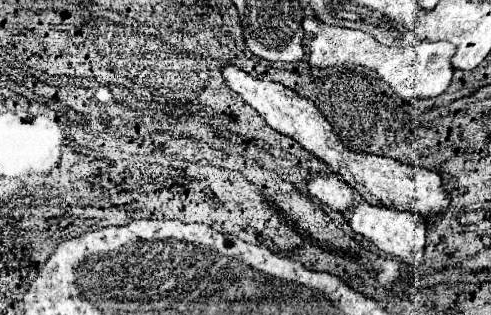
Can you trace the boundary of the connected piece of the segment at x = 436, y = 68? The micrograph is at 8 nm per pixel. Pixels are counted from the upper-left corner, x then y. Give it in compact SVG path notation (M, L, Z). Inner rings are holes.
M320 23L320 31L312 37L310 43L308 62L314 69L324 69L328 73L344 69L348 65L366 65L374 69L394 89L396 95L404 99L422 99L422 97L438 97L448 89L454 73L454 67L450 63L454 53L456 47L446 41L438 41L438 43L428 41L422 43L420 47L396 49L396 47L376 45L376 39L364 31Z

